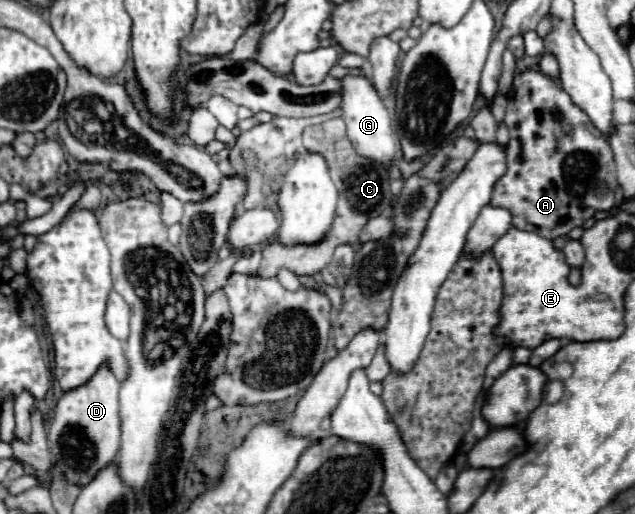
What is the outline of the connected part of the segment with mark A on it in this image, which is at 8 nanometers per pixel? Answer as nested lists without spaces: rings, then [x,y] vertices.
[[[528,69],[528,71],[522,71],[514,77],[514,85],[512,85],[512,91],[508,95],[508,109],[506,109],[506,117],[504,117],[508,129],[510,129],[510,141],[508,141],[508,171],[506,175],[496,183],[494,187],[494,195],[492,195],[492,205],[500,205],[500,207],[506,207],[512,211],[512,225],[518,227],[518,229],[524,229],[524,231],[534,231],[546,239],[556,239],[556,237],[562,237],[562,235],[568,235],[574,227],[582,227],[586,219],[590,219],[596,211],[610,211],[616,203],[616,165],[614,165],[614,157],[612,157],[612,149],[608,145],[608,139],[590,123],[588,115],[576,107],[570,99],[570,95],[560,87],[560,81],[542,73],[542,71],[534,71],[534,69]]]

